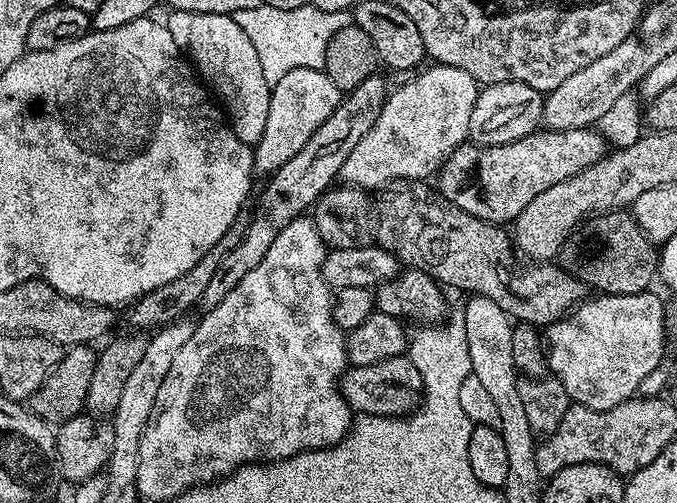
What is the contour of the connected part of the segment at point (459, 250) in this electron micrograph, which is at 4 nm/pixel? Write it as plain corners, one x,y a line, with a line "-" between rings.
393,180
391,184
375,193
376,201
370,204
370,221
372,220
372,236
375,247
385,248
394,254
401,265
417,268
425,272
425,277
436,281
437,285
449,284
452,288
469,288
472,294
490,298
513,321
533,326
547,326
568,315
585,299
586,285
574,278
565,268
556,262
525,262
518,257
513,241
504,233
499,224
489,224
479,220
457,208
449,206
439,195
434,194
424,185
415,180

